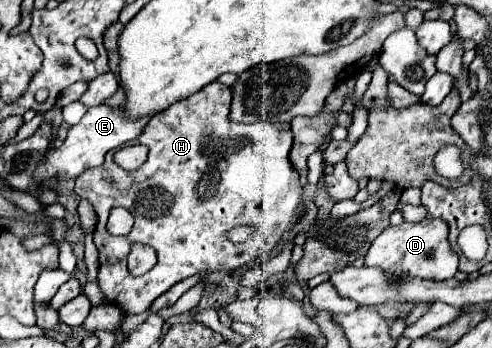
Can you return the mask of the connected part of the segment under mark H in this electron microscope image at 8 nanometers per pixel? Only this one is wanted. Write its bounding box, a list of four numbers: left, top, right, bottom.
[75,80,303,318]

